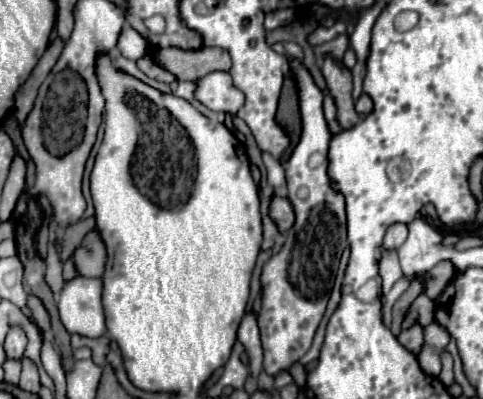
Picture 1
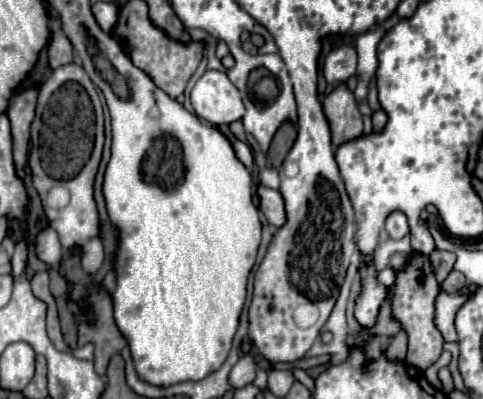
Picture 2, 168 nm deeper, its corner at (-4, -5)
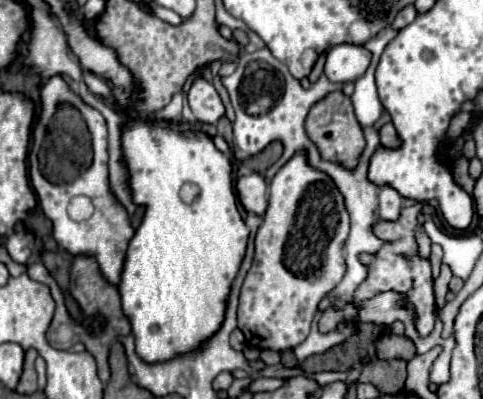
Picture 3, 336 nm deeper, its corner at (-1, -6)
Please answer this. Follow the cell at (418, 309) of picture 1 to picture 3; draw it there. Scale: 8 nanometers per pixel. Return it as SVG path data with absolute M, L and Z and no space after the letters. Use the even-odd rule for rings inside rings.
M387 334L375 342L379 358L401 358L411 360L415 356L415 344L409 342L405 336Z

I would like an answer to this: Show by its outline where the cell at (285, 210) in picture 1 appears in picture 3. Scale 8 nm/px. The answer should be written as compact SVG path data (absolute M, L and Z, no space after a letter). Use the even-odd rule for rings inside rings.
M257 172L249 174L249 176L241 176L237 178L237 198L243 204L243 208L247 212L255 212L255 214L263 214L267 208L267 184L265 178Z

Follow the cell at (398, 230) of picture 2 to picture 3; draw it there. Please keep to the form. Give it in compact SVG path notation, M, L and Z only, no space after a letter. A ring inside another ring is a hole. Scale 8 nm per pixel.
M387 184L379 188L379 216L383 220L397 220L401 206L403 206L403 198L395 188Z

